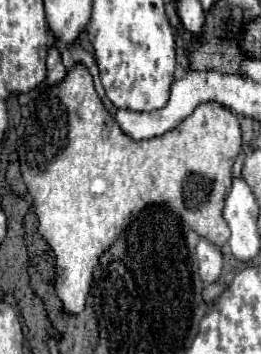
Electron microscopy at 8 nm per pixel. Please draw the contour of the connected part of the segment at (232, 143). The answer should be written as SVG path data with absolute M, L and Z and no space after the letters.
M74 65L60 85L46 87L44 91L42 83L30 95L34 97L34 107L18 145L22 181L34 201L40 223L38 231L56 253L56 295L70 315L84 311L92 273L100 255L128 227L130 217L140 213L146 205L168 205L198 237L206 237L212 245L222 247L228 241L230 231L222 219L222 207L232 185L232 163L242 143L240 123L230 109L218 103L202 103L176 129L154 139L132 141L104 109L84 65Z

